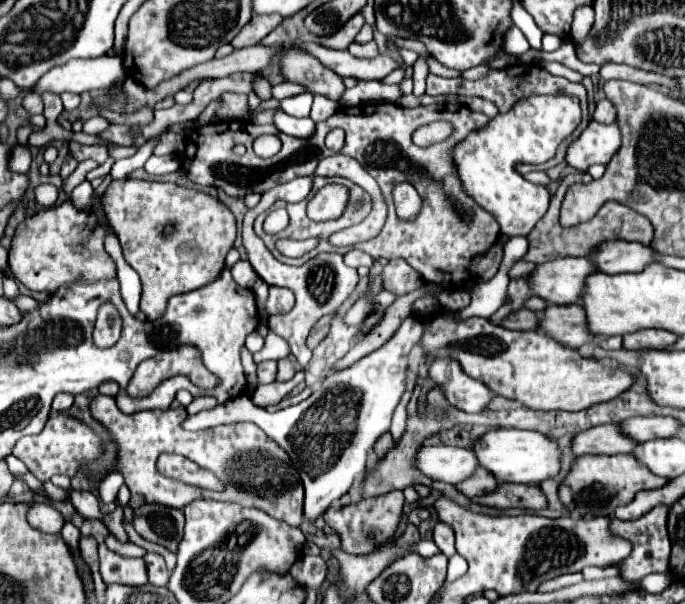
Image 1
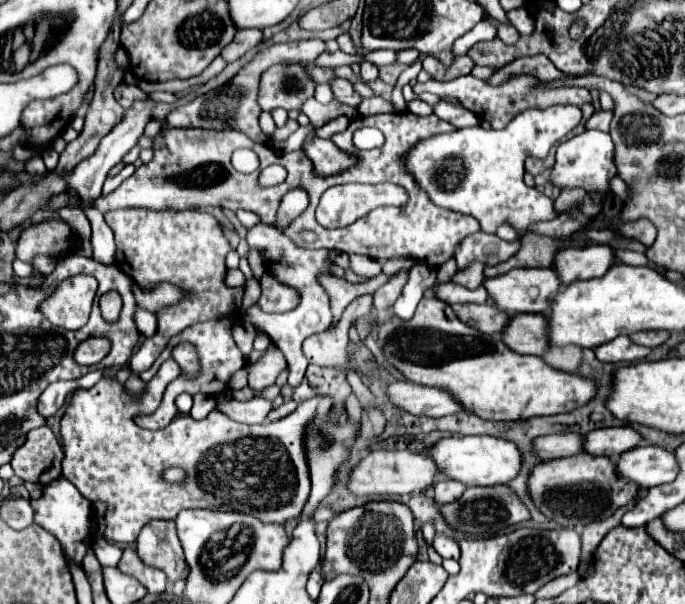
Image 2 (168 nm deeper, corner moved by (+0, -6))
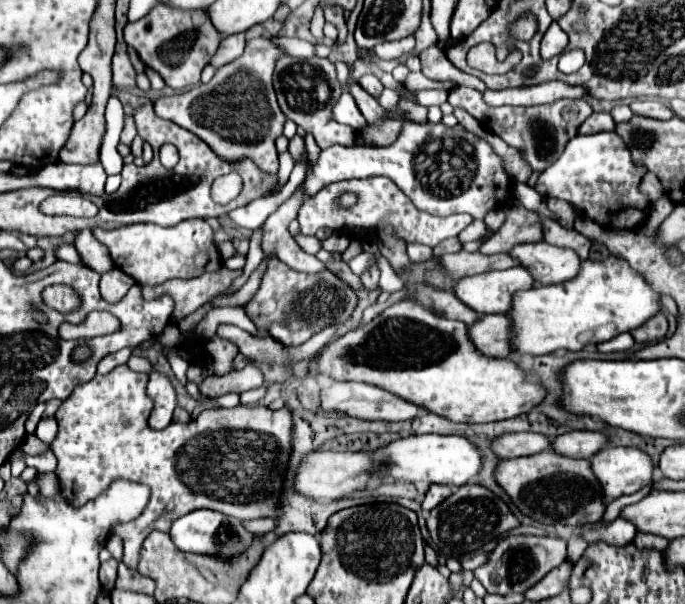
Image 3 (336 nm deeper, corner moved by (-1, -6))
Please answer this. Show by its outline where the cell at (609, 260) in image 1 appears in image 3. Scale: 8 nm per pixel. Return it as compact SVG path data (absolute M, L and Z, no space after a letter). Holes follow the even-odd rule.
M546 241L516 245L510 255L518 257L518 261L522 261L522 267L530 269L540 285L558 285L572 281L582 269L582 259L576 251L556 247Z

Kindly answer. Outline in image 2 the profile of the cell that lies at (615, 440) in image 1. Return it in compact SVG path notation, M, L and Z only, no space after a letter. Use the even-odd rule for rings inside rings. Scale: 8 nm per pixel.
M577 433L537 437L537 441L533 441L533 453L543 461L577 455L581 451L583 451L583 437Z

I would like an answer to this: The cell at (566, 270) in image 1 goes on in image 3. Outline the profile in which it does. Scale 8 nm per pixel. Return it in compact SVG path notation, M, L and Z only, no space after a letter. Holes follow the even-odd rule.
M524 267L490 271L474 277L462 277L456 295L478 313L508 313L516 291L536 287L536 279Z

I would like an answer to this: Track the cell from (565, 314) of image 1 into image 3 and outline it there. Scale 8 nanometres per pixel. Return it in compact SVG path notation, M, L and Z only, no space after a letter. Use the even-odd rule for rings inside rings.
M482 315L478 325L470 325L470 339L490 357L508 357L514 353L508 315Z

